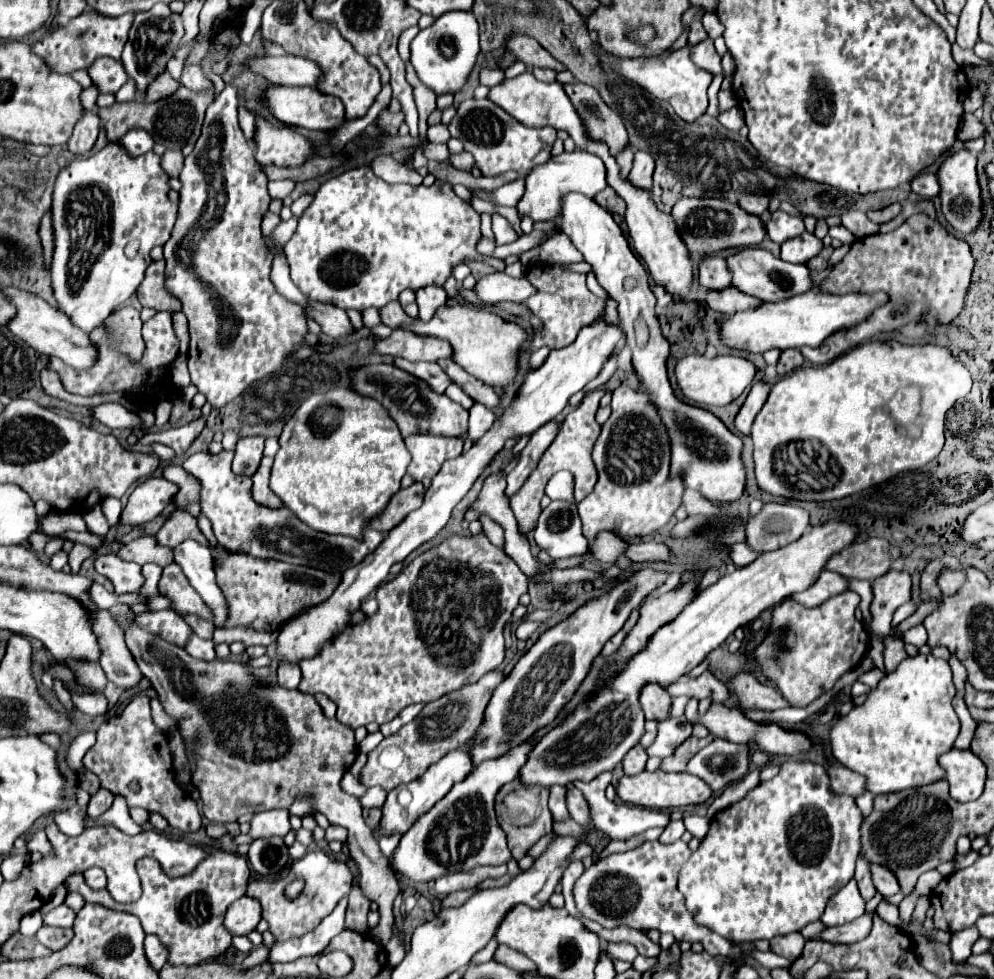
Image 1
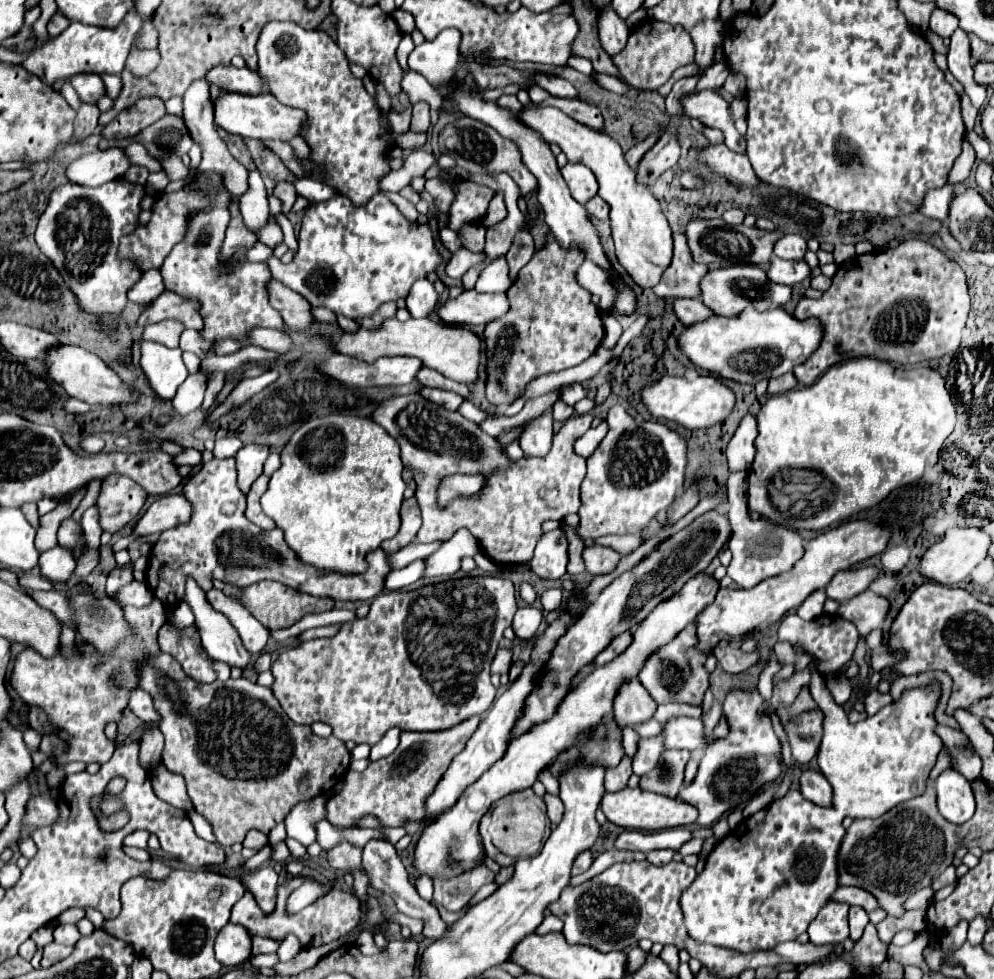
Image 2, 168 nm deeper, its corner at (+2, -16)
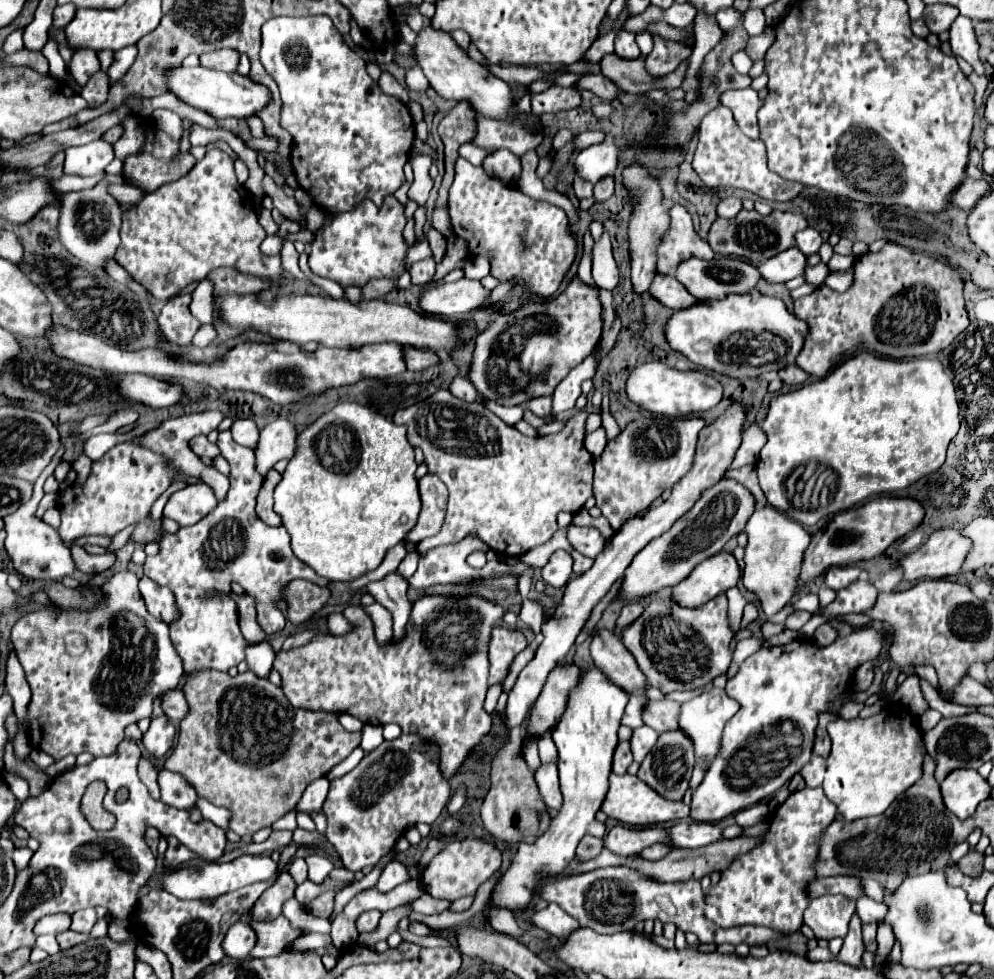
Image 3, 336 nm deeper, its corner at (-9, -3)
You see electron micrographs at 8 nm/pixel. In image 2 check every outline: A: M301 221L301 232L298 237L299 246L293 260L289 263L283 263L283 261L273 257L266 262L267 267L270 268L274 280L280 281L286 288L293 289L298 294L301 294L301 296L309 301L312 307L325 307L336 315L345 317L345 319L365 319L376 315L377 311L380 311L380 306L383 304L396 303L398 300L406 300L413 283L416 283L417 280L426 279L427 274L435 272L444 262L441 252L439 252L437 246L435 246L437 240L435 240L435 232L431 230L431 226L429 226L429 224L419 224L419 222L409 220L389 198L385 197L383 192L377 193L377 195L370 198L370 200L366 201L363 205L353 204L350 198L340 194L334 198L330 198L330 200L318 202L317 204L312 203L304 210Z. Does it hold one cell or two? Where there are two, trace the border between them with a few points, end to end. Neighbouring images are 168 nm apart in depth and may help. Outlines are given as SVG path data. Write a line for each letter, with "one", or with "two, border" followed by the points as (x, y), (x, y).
A: one

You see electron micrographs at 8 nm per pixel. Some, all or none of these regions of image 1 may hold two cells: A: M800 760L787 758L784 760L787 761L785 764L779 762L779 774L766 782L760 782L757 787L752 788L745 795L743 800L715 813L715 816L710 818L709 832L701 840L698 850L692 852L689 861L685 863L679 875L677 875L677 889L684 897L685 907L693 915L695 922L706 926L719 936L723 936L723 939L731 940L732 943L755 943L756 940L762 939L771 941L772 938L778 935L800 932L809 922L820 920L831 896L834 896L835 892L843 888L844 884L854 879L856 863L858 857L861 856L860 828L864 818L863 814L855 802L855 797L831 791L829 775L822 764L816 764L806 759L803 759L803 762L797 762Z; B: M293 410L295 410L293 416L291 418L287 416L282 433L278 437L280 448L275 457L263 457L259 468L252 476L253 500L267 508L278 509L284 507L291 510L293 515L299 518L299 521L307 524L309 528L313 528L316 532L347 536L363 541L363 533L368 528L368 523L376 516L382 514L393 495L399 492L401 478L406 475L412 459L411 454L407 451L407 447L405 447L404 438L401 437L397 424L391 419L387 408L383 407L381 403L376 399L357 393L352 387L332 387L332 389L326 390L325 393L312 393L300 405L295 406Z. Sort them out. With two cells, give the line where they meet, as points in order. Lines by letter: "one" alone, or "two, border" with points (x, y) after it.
A: one
B: two, border (274, 457), (270, 469), (268, 487), (283, 506)

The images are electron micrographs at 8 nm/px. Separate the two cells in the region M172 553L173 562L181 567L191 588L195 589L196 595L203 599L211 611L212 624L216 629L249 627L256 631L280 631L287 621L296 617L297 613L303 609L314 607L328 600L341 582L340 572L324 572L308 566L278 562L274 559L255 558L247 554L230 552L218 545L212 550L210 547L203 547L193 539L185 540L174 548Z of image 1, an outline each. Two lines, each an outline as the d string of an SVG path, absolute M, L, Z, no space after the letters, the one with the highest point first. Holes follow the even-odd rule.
M188 539L174 548L172 553L173 562L181 567L191 588L195 589L196 595L203 599L211 611L212 624L216 629L224 628L229 617L229 605L216 582L213 550Z
M221 546L213 548L216 582L229 605L225 627L249 627L256 631L280 631L280 628L305 608L322 604L341 582L340 572L324 572L274 559L255 558L233 553Z

